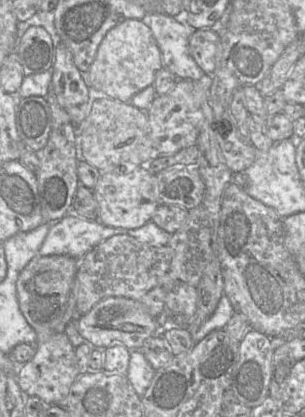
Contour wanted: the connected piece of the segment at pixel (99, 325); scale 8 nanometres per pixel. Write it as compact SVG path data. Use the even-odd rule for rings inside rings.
M124 297L105 298L88 313L77 316L77 330L89 344L102 351L115 344L123 344L128 349L141 348L146 339L161 331L156 318L148 313L142 303Z

